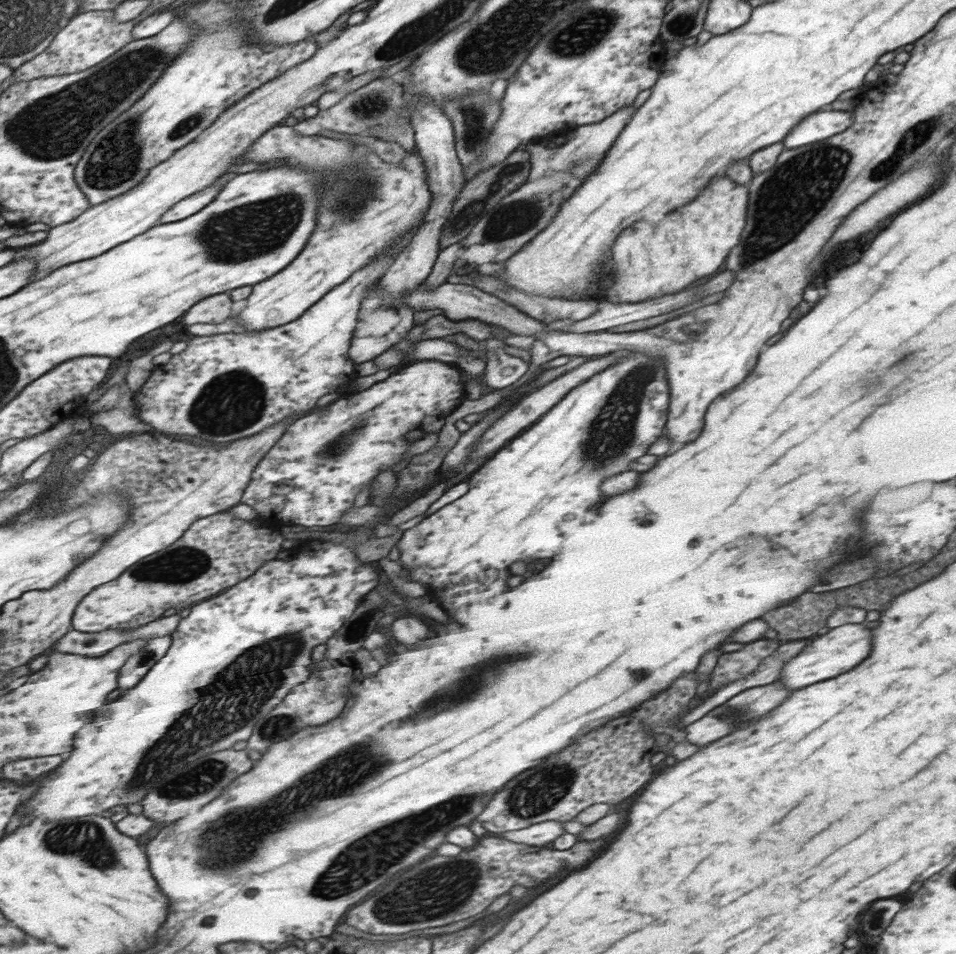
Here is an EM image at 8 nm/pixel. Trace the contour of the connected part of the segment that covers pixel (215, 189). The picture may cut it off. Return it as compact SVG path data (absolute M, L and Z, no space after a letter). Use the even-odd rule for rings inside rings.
M225 180L215 182L213 186L207 188L205 191L197 192L197 194L189 196L188 199L183 199L180 203L175 204L172 209L169 209L169 211L161 217L159 223L169 224L179 220L185 220L188 219L189 216L196 215L217 198L217 194L221 192L228 182L229 180L227 180L227 182L225 182Z

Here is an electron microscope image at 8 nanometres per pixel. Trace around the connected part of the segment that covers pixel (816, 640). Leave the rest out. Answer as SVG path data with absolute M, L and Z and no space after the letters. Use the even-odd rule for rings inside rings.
M843 624L829 629L827 633L815 636L795 658L791 658L779 674L779 682L787 690L797 690L827 678L833 678L841 672L851 670L869 654L869 628L863 624Z

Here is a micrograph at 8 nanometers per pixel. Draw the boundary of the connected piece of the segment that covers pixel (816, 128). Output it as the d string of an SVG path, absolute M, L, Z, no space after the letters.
M830 108L815 111L805 116L805 119L801 119L795 128L792 128L793 132L785 136L789 140L781 140L781 143L784 148L799 148L811 142L825 140L833 134L839 134L851 126L852 122L850 111L832 111Z

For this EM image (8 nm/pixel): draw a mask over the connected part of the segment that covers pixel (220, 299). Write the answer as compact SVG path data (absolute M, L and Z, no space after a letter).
M229 294L209 296L209 300L201 300L197 308L191 308L181 324L186 327L194 324L221 324L233 314L231 306L233 300Z

